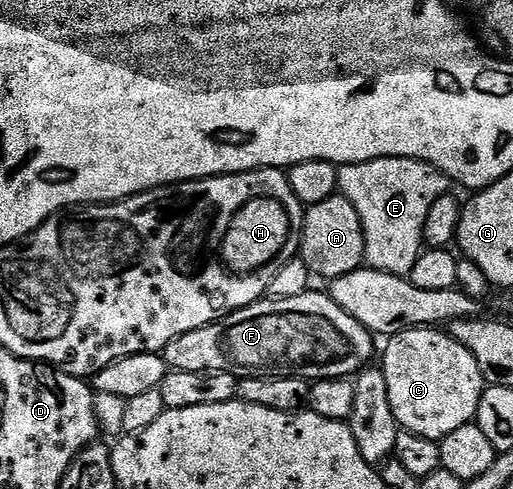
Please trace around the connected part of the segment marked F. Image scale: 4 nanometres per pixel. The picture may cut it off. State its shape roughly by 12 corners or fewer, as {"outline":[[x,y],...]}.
{"outline":[[325,291],[168,342],[175,372],[341,380],[375,337]]}

